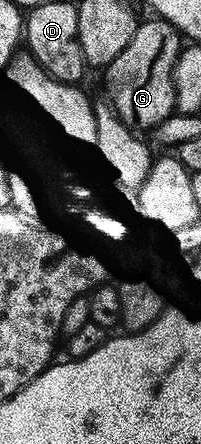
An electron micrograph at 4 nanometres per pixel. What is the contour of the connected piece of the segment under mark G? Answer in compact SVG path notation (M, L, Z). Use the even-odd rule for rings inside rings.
M151 18L136 27L129 46L105 66L107 72L107 96L116 116L128 126L136 129L154 130L176 111L175 63L181 51L179 29L162 18Z

